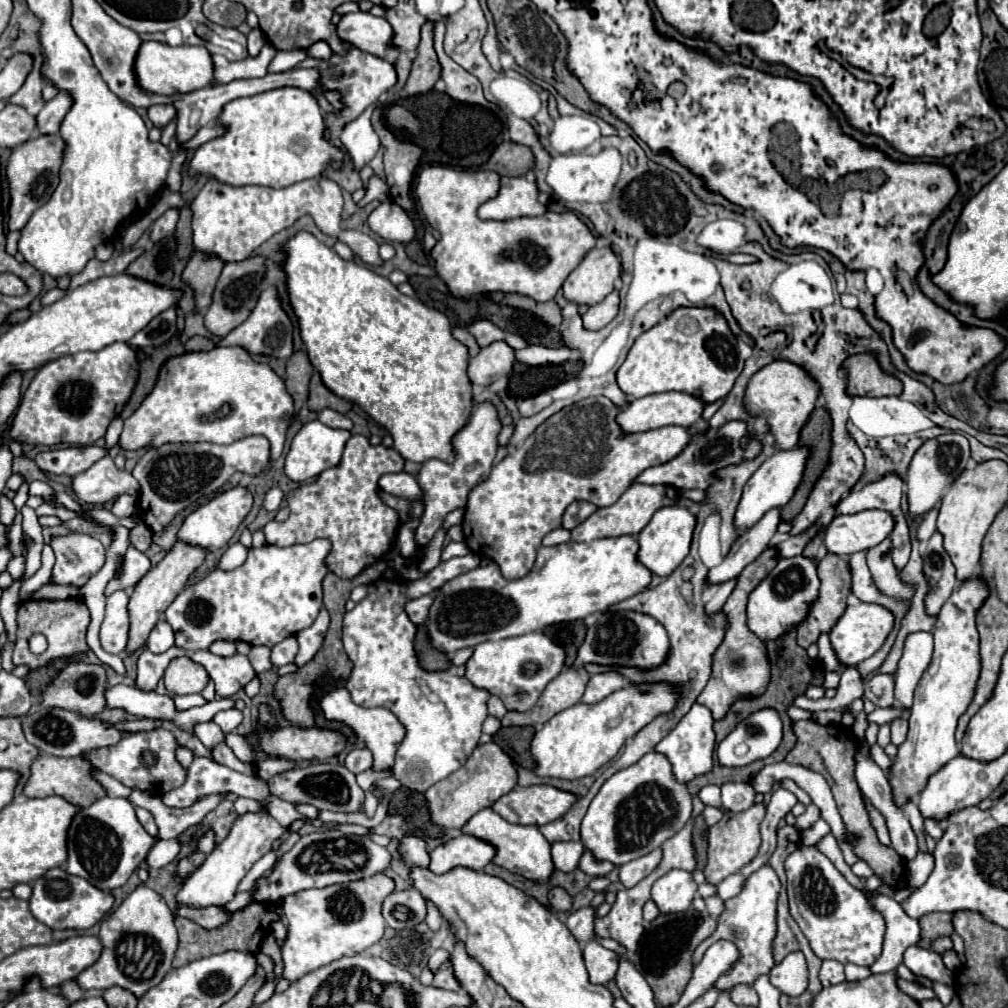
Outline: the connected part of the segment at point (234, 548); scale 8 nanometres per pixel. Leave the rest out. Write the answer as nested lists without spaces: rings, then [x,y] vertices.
[[[233,543],[221,557],[219,561],[219,569],[223,571],[231,571],[237,569],[239,565],[243,565],[243,561],[247,559],[247,549],[241,543]]]

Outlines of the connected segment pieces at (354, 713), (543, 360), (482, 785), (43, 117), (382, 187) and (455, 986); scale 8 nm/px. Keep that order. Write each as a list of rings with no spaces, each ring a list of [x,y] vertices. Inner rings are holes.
[[[335,689],[329,695],[325,695],[321,699],[321,709],[323,709],[327,719],[335,719],[335,721],[341,721],[341,723],[349,725],[357,733],[357,737],[365,741],[365,745],[373,753],[373,759],[375,759],[373,769],[375,771],[391,769],[391,765],[395,763],[395,749],[399,747],[399,741],[403,741],[405,729],[403,729],[403,725],[399,725],[399,719],[389,709],[365,709],[365,707],[359,707],[359,705],[355,705],[351,701],[347,689]]]
[[[527,347],[515,353],[515,357],[527,365],[547,365],[547,363],[563,363],[563,361],[579,359],[578,351],[567,348]]]
[[[483,743],[479,745],[473,755],[467,759],[467,763],[447,779],[435,783],[427,793],[427,803],[431,809],[433,823],[441,825],[443,829],[463,827],[479,809],[489,809],[499,797],[507,795],[517,787],[517,769],[513,765],[513,759],[501,751],[497,743]]]
[[[57,93],[57,97],[47,101],[41,113],[37,115],[39,131],[45,135],[59,133],[59,121],[63,121],[67,109],[71,109],[71,97],[67,97],[67,93]]]
[[[373,175],[373,177],[369,179],[369,183],[367,183],[367,193],[365,193],[365,197],[359,201],[359,207],[367,205],[367,203],[373,201],[373,199],[377,199],[377,201],[387,201],[387,199],[389,199],[389,185],[387,185],[385,179],[381,179],[379,175]]]
[[[445,961],[445,963],[435,971],[433,987],[451,989],[451,991],[459,991],[459,989],[461,989],[461,983],[455,981],[455,973],[451,973],[451,961]]]

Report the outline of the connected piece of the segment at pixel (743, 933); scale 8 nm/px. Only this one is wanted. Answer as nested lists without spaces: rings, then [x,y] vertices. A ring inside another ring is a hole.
[[[763,865],[759,871],[755,871],[749,879],[745,889],[725,901],[725,911],[719,917],[719,925],[717,931],[707,937],[693,953],[693,961],[699,961],[699,957],[703,957],[703,953],[707,951],[707,945],[711,945],[711,941],[735,941],[735,945],[739,945],[739,957],[743,957],[743,961],[739,961],[739,965],[735,965],[733,969],[733,981],[735,983],[721,983],[721,987],[715,987],[719,993],[727,991],[731,993],[731,985],[753,985],[757,981],[757,977],[767,975],[773,965],[775,965],[775,957],[773,957],[773,949],[771,949],[771,941],[775,941],[775,929],[777,929],[777,921],[775,921],[775,909],[777,909],[777,899],[779,899],[779,891],[781,891],[781,881],[777,877],[777,873],[771,869],[771,865]]]

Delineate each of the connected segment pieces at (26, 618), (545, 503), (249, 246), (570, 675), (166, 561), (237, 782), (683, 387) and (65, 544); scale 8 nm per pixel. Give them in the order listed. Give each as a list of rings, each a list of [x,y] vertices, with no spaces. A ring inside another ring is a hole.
[[[63,599],[63,601],[23,601],[17,613],[17,645],[13,649],[13,663],[15,665],[27,665],[29,669],[45,667],[53,659],[71,657],[77,653],[87,653],[89,645],[85,641],[87,627],[91,623],[91,615],[87,605],[81,599]],[[23,633],[43,633],[49,641],[47,651],[41,655],[33,655],[29,649],[23,647]]]
[[[607,397],[583,399],[549,417],[521,447],[495,465],[489,479],[469,493],[461,527],[471,553],[493,559],[507,581],[525,577],[531,571],[531,565],[535,565],[535,551],[541,545],[541,539],[549,531],[561,527],[563,511],[573,501],[591,501],[597,507],[609,507],[629,489],[633,477],[639,477],[639,473],[653,465],[661,465],[677,457],[689,443],[689,431],[679,429],[679,425],[667,425],[663,429],[635,433],[635,437],[623,437],[623,433],[619,433],[619,425],[615,425],[615,417],[619,413],[621,409]]]
[[[211,177],[205,183],[205,187],[199,191],[199,195],[193,199],[191,209],[193,209],[195,249],[207,255],[217,255],[227,263],[249,257],[261,243],[271,239],[275,233],[291,227],[299,217],[311,215],[323,233],[347,243],[363,263],[383,265],[383,259],[377,253],[379,245],[375,239],[359,231],[345,233],[339,227],[343,197],[341,197],[339,185],[327,177],[305,179],[283,189],[273,189],[273,187],[263,187],[263,185],[233,187],[233,185],[223,185],[221,181],[215,181],[215,177]]]
[[[583,667],[563,669],[559,673],[559,677],[555,677],[547,685],[547,689],[543,691],[543,695],[539,697],[539,701],[533,709],[525,711],[525,713],[511,711],[501,719],[501,723],[505,727],[509,727],[509,725],[543,725],[559,711],[569,709],[575,703],[579,703],[585,693],[587,681],[589,681],[589,673]]]
[[[177,541],[171,551],[135,585],[135,593],[129,599],[129,617],[131,617],[131,631],[129,631],[129,643],[125,653],[133,653],[139,649],[145,641],[149,631],[155,627],[159,617],[165,613],[165,609],[171,605],[171,601],[179,595],[179,591],[185,587],[191,573],[205,561],[207,549],[199,549],[199,545],[187,545],[185,541]]]
[[[197,757],[193,759],[189,771],[187,771],[187,781],[185,785],[169,791],[163,795],[163,803],[167,807],[189,807],[191,803],[197,801],[197,797],[201,795],[209,795],[209,793],[235,793],[235,795],[243,795],[243,797],[249,797],[253,795],[255,801],[263,801],[269,797],[269,789],[267,789],[267,783],[255,775],[243,775],[239,771],[233,771],[225,765],[219,765],[215,763],[213,759],[207,759],[207,757]]]
[[[679,307],[665,321],[643,331],[617,371],[617,383],[629,399],[639,399],[663,391],[687,391],[713,403],[725,397],[745,359],[739,359],[737,337],[725,317],[713,307]]]
[[[71,533],[67,537],[53,537],[51,547],[57,557],[51,577],[55,583],[83,587],[105,563],[105,547],[91,535]]]

